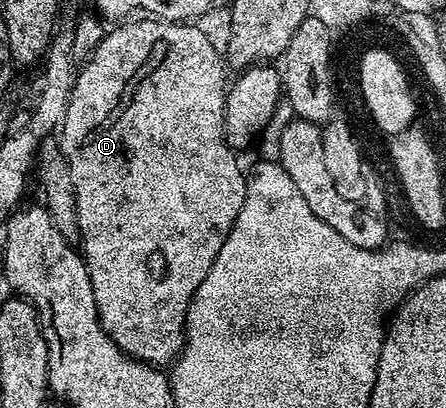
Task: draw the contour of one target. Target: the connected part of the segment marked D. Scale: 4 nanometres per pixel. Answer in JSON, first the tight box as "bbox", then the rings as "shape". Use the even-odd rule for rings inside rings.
{"bbox":[60,16,247,368],"shape":[[[142,16],[107,29],[94,55],[75,73],[68,108],[60,123],[60,145],[68,160],[68,168],[72,168],[72,184],[76,184],[80,250],[86,259],[86,267],[92,280],[98,318],[102,321],[104,332],[108,332],[110,339],[127,356],[159,368],[165,367],[165,362],[173,363],[182,353],[182,346],[186,343],[186,317],[192,296],[196,288],[200,288],[204,276],[208,276],[216,256],[220,256],[220,248],[224,248],[224,240],[228,240],[228,232],[232,232],[232,224],[236,224],[240,216],[240,208],[246,195],[247,175],[244,170],[242,174],[242,166],[238,163],[239,155],[226,143],[224,132],[228,66],[219,47],[217,50],[213,40],[198,26],[201,25],[163,22]]]}

